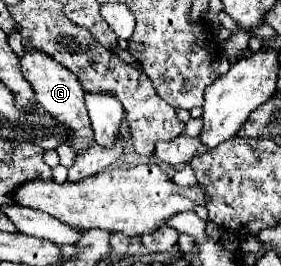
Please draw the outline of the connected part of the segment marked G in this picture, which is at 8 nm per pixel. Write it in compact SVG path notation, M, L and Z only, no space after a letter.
M31 50L21 58L21 72L33 86L37 102L43 106L43 110L49 112L59 124L69 128L69 144L77 152L91 148L95 144L95 138L93 138L93 128L91 128L87 108L85 108L85 90L81 88L81 82L77 80L77 76L69 72L65 66L61 66L59 62L55 62L53 58L49 58L47 54L37 50Z

